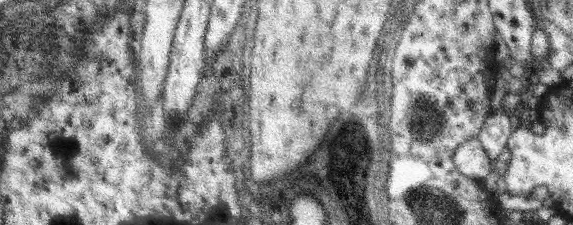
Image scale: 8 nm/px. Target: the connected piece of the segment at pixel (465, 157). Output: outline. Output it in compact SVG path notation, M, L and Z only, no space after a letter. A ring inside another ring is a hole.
M477 137L462 143L454 151L456 168L467 177L483 181L490 172L490 159Z

